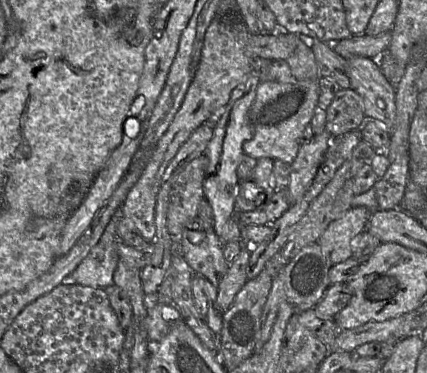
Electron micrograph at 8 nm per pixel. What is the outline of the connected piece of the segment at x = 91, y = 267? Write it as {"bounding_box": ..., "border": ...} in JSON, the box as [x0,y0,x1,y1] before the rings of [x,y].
{"bounding_box":[63,253,115,290],"border":[[[89,253],[76,270],[63,280],[64,285],[78,284],[107,290],[113,285],[115,269],[104,269],[99,254]]]}

